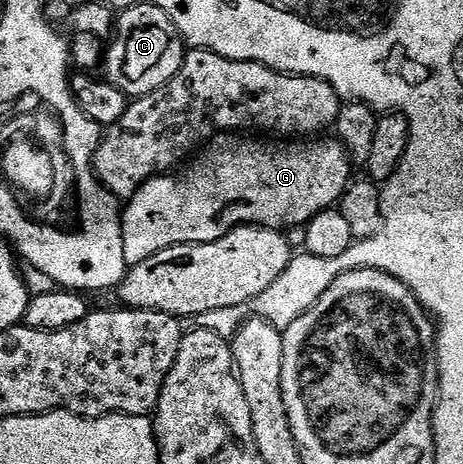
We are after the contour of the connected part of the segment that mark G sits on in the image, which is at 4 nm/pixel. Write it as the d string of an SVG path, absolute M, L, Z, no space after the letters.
M239 133L217 134L191 159L192 167L189 170L181 169L180 175L169 172L141 182L122 210L124 255L129 267L150 260L150 256L166 248L186 246L193 242L213 242L237 230L239 226L300 228L323 210L333 209L353 181L354 163L339 141L316 141L320 140L305 141L308 143L303 146L300 140L261 140Z

